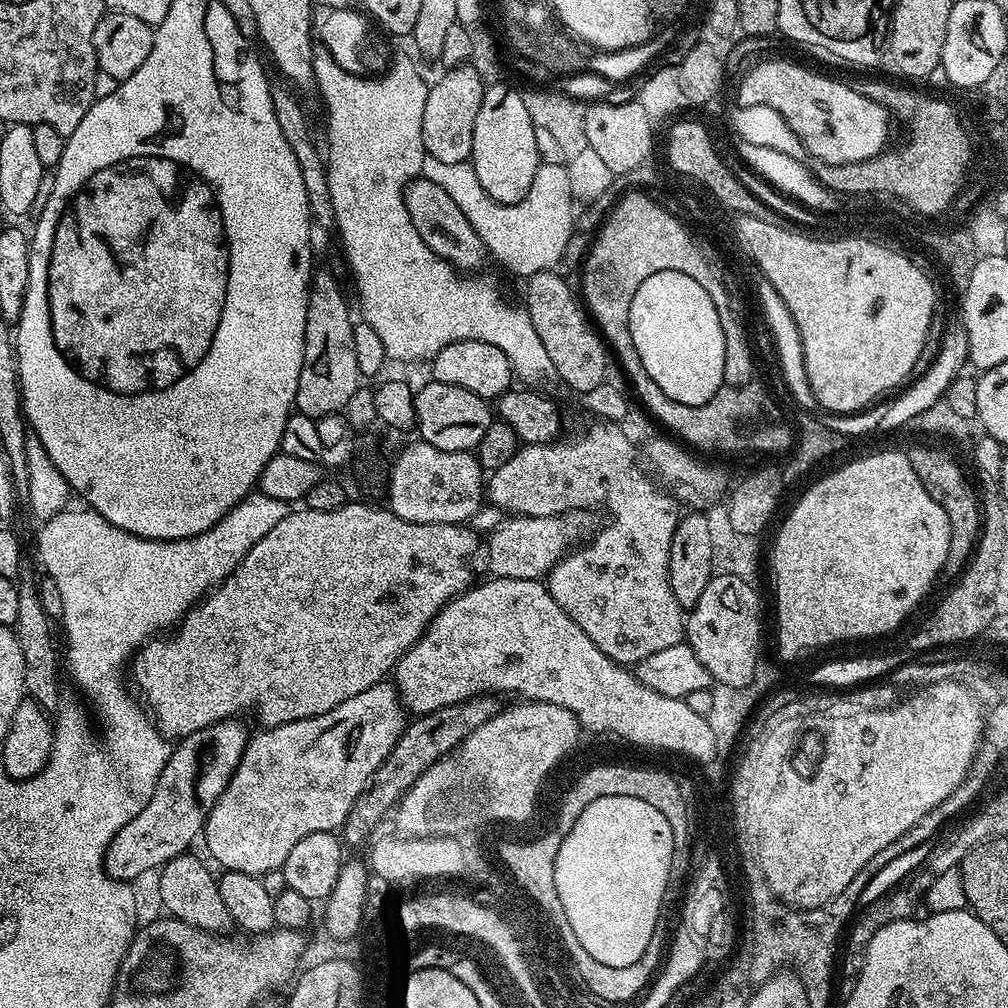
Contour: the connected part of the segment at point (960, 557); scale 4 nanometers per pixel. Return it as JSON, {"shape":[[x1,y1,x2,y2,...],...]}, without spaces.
{"shape":[[912,448,906,452,910,466,914,466,914,474,926,486,926,494,946,510,946,518,950,518,950,554,944,563,943,575,951,578,959,577,964,567,976,551,976,542,980,539,982,527,982,500,968,481,966,473,960,469,960,464,948,452,940,448]]}

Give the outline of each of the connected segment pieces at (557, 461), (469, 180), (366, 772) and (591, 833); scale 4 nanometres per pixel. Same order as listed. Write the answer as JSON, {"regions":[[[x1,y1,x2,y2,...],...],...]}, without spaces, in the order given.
{"regions":[[[616,422,594,423,598,424,590,425,585,432,569,440,557,438,550,444,517,447,515,454,487,477,486,496,505,513,522,516,556,516,559,512,591,509,596,506,592,504,604,504,612,521,605,528,603,525,583,546,561,558,548,573,546,583,554,602,586,630,586,638,590,638,602,654,619,664,635,666,650,658,650,654,658,654,658,650,666,650,666,646,674,646,685,639,686,612,680,607,678,598,674,598,668,577,670,542,681,513,672,509,676,500,648,472,649,477,644,473,645,465,638,455,638,448,620,429,623,427]],[[425,155,422,162,422,174,430,182,435,182,451,200,462,210,466,222,474,226,474,234,484,240,487,255,492,256,508,272,519,278,527,278,538,272,555,269,564,259,564,251,574,231,574,201,570,192,567,167,563,164,543,164,534,174,534,186,522,202,507,205,499,216,488,212,490,201,482,182,474,174,471,163,438,162,438,158]],[[381,682,370,686,370,690,362,690,362,694,354,694,354,698,346,698,346,702,326,714,260,730,244,747,236,773,210,810,204,823,202,844,204,840,209,854,221,864,221,869,229,872,261,877,275,868,283,869,286,854,306,834,336,832,343,825,354,802,404,733,405,723,406,709,395,683]],[[621,796,598,798,598,802,590,802,590,806,582,810,578,822,574,822,572,829,566,832,554,866,554,882,558,886,558,898,562,898,562,908,568,908,568,916,572,916,572,928,576,928,576,936,584,940,584,948,588,948,592,956,600,956,604,964,628,964,631,960,636,960,640,952,644,952,644,944,649,944,648,932,652,932,652,920,656,920,656,904,662,904,663,895,667,890,667,880,670,878,668,856,672,853,672,848,666,818,660,816,658,810,650,806,650,802,638,798]]]}

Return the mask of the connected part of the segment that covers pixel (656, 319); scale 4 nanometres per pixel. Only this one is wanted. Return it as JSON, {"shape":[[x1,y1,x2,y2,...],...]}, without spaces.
{"shape":[[662,270,658,274,650,274,650,278,646,278,646,282,642,282,642,286,638,286,638,294,634,294,634,298,630,302,630,338,638,349,638,358,642,358,642,366,646,370,646,374,650,374,650,378,654,378,654,382,658,382,662,394,674,398,674,402,682,402,686,406,702,406,702,402,714,398,716,391,724,384,726,346,722,338,722,322,718,318,718,310,714,310,714,302,710,302,710,294,706,294,706,290,702,290,702,286,698,286,698,282,694,282,694,278,690,278,690,274,682,274,678,270]]}

